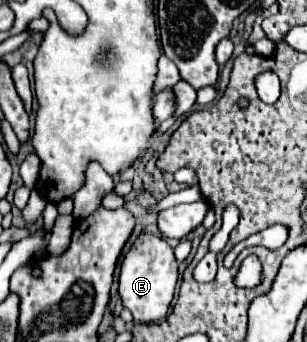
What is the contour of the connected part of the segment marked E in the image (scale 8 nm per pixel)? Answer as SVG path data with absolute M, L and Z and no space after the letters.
M145 231L139 233L133 247L123 257L119 273L119 297L123 301L123 307L131 311L137 323L155 323L167 315L179 277L177 267L179 265L173 255L173 249L165 239Z

